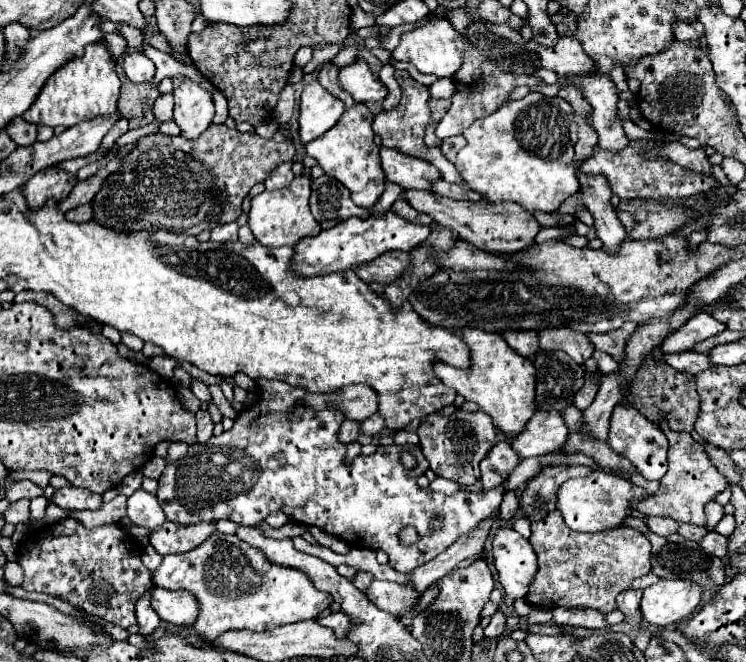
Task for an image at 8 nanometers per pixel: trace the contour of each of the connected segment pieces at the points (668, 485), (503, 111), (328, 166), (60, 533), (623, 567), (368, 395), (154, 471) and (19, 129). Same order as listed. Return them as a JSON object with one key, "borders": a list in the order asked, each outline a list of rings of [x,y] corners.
{"borders":[[[[660,420],[660,428],[664,430],[668,442],[670,442],[670,452],[668,452],[668,472],[660,480],[658,492],[650,494],[646,500],[634,502],[634,510],[644,514],[644,516],[668,516],[678,522],[690,522],[696,526],[704,526],[704,506],[710,502],[718,492],[722,492],[728,486],[728,480],[712,466],[708,456],[704,454],[702,446],[686,432],[678,434],[666,426],[666,420]]],[[[530,92],[528,96],[520,100],[510,100],[504,106],[500,106],[494,114],[486,118],[478,118],[466,132],[462,132],[466,138],[466,146],[458,152],[456,168],[464,182],[482,194],[488,202],[502,202],[510,200],[524,210],[542,210],[542,212],[556,212],[558,206],[580,190],[576,168],[574,168],[574,144],[578,142],[578,126],[574,118],[574,108],[570,102],[558,96],[544,96],[540,92]]],[[[354,104],[348,108],[336,126],[332,126],[326,134],[306,144],[306,154],[316,158],[322,170],[340,180],[352,194],[352,200],[356,206],[372,208],[380,194],[384,192],[384,172],[380,168],[380,148],[374,144],[374,132],[372,132],[372,114],[366,108],[366,104]]],[[[66,518],[36,534],[30,532],[20,542],[18,564],[24,570],[22,588],[62,598],[124,630],[136,624],[136,600],[154,586],[150,570],[140,560],[140,548],[118,524],[86,528],[78,520]]],[[[558,510],[532,524],[530,544],[538,554],[538,572],[526,600],[536,608],[594,608],[610,614],[616,610],[616,596],[636,576],[650,572],[650,542],[642,532],[626,526],[596,534],[574,532],[564,524]]],[[[354,384],[354,386],[344,386],[338,394],[306,394],[306,402],[312,408],[322,408],[326,402],[338,404],[338,408],[346,414],[350,420],[366,420],[378,410],[378,394],[370,390],[370,386]]],[[[152,456],[152,458],[146,462],[146,466],[142,468],[142,472],[144,472],[144,476],[150,476],[150,478],[160,478],[160,474],[162,474],[164,466],[166,466],[166,458]]],[[[14,118],[6,126],[8,136],[18,144],[18,146],[28,146],[34,144],[36,140],[36,126],[32,122],[26,122],[24,118]]]]}

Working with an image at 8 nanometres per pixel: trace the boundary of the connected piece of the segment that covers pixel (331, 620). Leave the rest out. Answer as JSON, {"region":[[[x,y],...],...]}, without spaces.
{"region":[[[332,612],[330,616],[322,618],[320,624],[332,628],[334,634],[338,634],[338,638],[344,638],[344,636],[348,634],[348,630],[350,630],[350,620],[348,620],[348,616],[342,614],[342,612]]]}

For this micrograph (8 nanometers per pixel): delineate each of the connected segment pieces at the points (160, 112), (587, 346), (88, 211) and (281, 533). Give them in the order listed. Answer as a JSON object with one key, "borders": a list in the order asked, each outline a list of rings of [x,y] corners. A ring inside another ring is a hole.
{"borders":[[[[173,93],[162,94],[156,102],[154,102],[154,106],[152,106],[152,112],[154,112],[154,116],[160,120],[160,122],[166,122],[166,120],[162,120],[162,118],[168,118],[168,120],[173,119],[173,109],[174,109],[174,100]]],[[[570,328],[538,330],[538,340],[540,350],[564,350],[578,364],[584,364],[594,352],[594,346],[586,338],[586,334]]],[[[84,204],[84,206],[78,206],[78,208],[70,210],[70,212],[66,212],[66,220],[76,222],[76,224],[90,222],[90,218],[92,218],[92,208],[90,208],[90,204]]],[[[262,521],[257,526],[262,530],[262,532],[264,532],[264,534],[266,534],[266,536],[279,540],[287,537],[294,538],[295,536],[302,536],[303,533],[308,530],[307,526],[295,523],[293,521],[289,521],[286,525],[279,529],[272,528],[265,521]]]]}

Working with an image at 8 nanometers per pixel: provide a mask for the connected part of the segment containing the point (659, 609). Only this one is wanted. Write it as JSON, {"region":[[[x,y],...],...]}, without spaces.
{"region":[[[658,580],[642,596],[642,616],[654,626],[670,626],[688,618],[700,604],[702,588],[688,580]]]}

